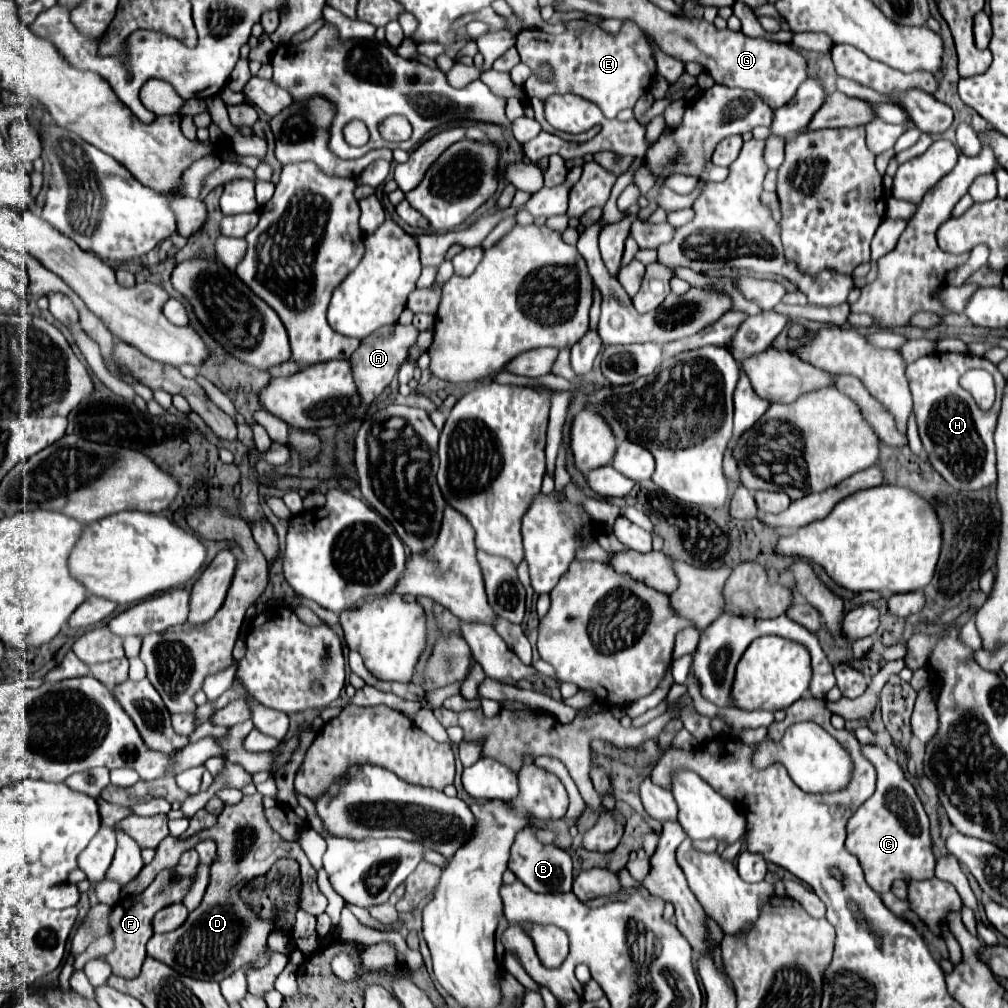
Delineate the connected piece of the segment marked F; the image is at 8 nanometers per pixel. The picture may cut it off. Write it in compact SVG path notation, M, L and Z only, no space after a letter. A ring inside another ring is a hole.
M191 848L187 852L181 854L179 862L175 868L167 868L167 870L161 870L155 880L137 896L133 898L126 898L121 900L110 910L108 914L107 930L105 930L105 936L111 936L113 938L113 944L115 944L115 950L101 956L101 960L109 962L109 966L113 968L113 974L115 976L121 976L121 978L137 978L139 972L141 972L141 964L143 960L147 958L145 954L145 944L147 940L151 938L153 934L153 926L151 926L151 920L153 916L169 906L169 904L175 904L175 902L181 902L185 898L185 892L189 892L189 888L193 886L193 878L195 878L195 872L197 872L197 866L199 866L199 856L197 852Z

